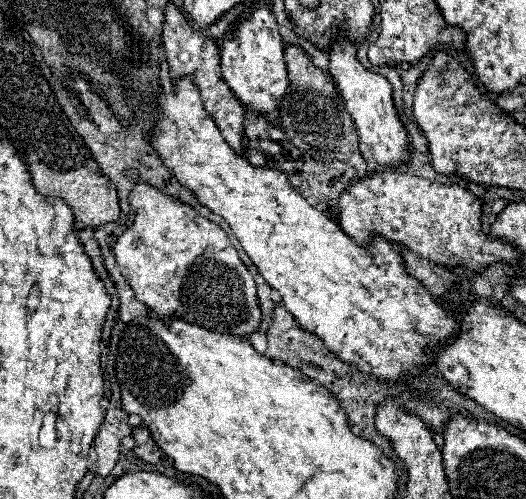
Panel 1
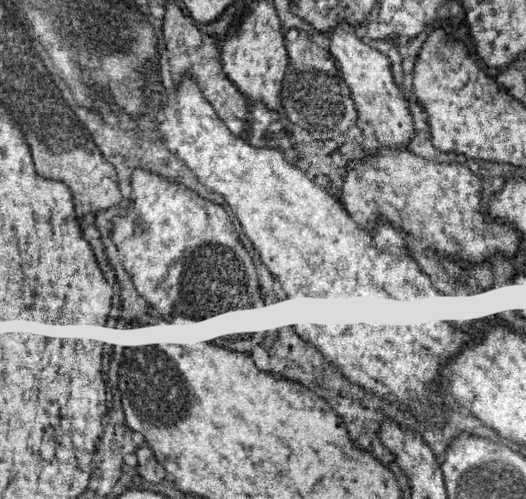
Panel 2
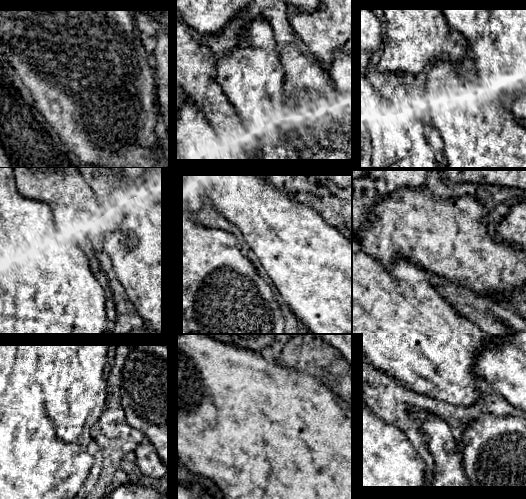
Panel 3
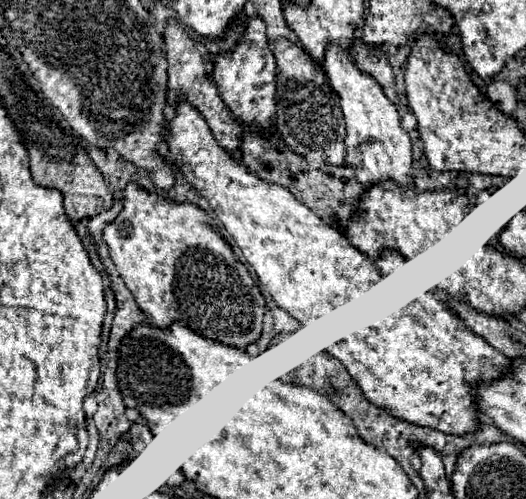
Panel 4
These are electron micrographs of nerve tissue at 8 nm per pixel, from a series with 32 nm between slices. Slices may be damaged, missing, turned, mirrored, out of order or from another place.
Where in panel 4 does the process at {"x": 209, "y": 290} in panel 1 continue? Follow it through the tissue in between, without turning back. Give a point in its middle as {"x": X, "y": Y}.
{"x": 172, "y": 259}

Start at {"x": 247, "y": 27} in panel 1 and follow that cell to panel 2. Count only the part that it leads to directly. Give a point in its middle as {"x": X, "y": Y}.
{"x": 253, "y": 56}

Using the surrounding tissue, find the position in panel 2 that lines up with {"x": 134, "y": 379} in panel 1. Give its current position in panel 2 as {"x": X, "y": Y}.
{"x": 134, "y": 391}

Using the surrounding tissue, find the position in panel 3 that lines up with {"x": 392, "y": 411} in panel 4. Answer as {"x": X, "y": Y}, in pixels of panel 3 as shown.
{"x": 401, "y": 384}

